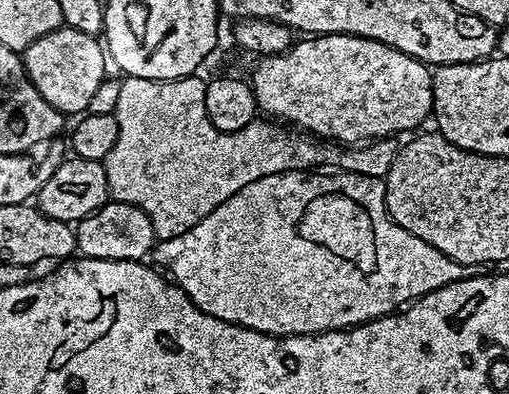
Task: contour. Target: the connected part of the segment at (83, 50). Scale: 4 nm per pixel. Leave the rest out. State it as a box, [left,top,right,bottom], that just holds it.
[21,27,108,115]

